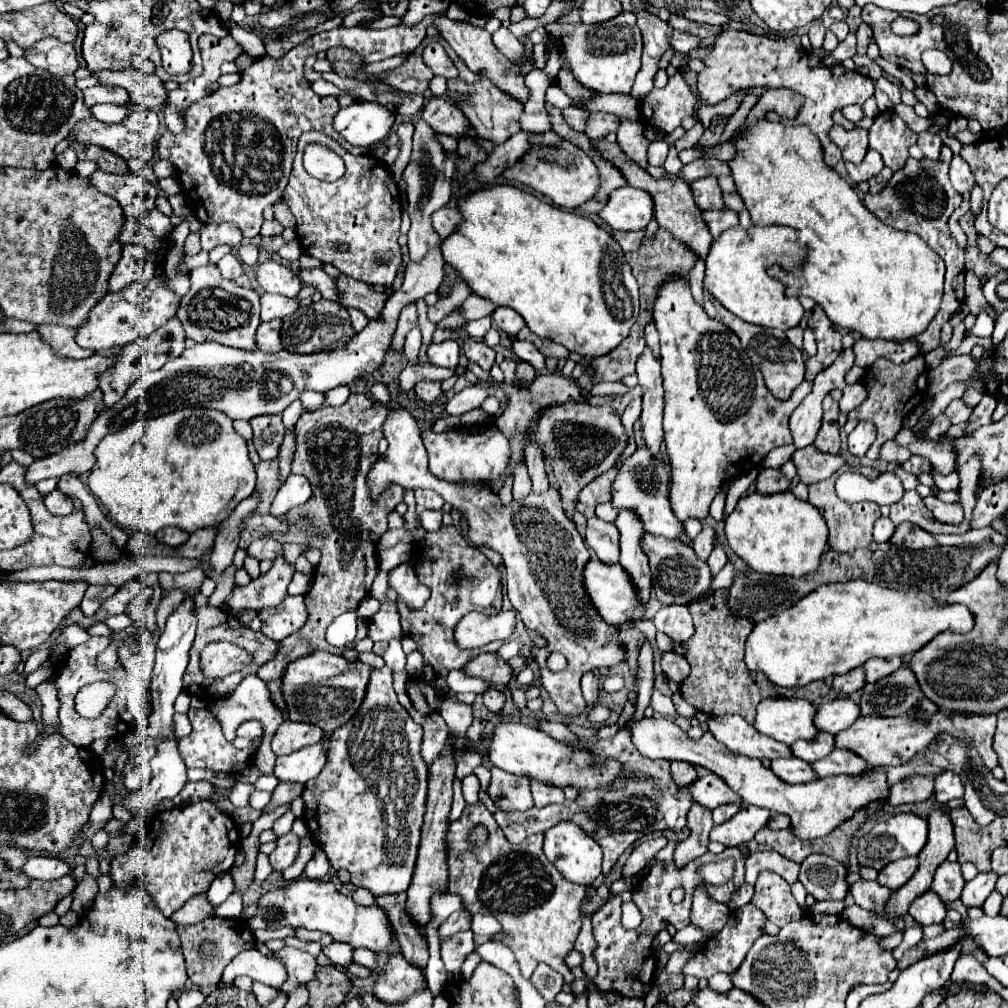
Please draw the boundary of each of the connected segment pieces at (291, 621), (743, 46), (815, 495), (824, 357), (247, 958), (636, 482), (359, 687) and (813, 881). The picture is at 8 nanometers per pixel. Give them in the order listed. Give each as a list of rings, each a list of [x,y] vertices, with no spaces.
[[[288,596],[280,606],[272,610],[260,610],[262,632],[272,640],[284,640],[292,632],[300,630],[308,620],[308,610],[302,596]]]
[[[724,26],[720,38],[714,42],[712,54],[704,60],[704,64],[706,68],[698,74],[698,88],[706,90],[704,98],[726,98],[734,92],[732,88],[744,88],[744,86],[762,86],[768,90],[784,86],[788,90],[802,94],[804,104],[798,110],[796,118],[784,120],[778,114],[768,112],[766,120],[782,122],[788,126],[808,126],[820,138],[824,150],[824,162],[830,168],[834,168],[842,158],[838,146],[828,140],[828,130],[832,126],[832,112],[848,104],[864,104],[874,94],[872,80],[854,70],[848,70],[844,66],[832,66],[832,70],[828,66],[810,68],[808,52],[802,48],[800,36],[772,38],[768,34],[732,30],[730,26]]]
[[[837,473],[832,474],[832,478],[828,478],[824,482],[812,484],[808,502],[814,504],[822,512],[822,516],[828,524],[828,544],[830,544],[830,548],[836,550],[836,552],[854,552],[858,548],[866,548],[872,542],[872,526],[880,518],[880,508],[878,508],[876,502],[848,504],[848,502],[840,500],[836,496],[836,490],[834,490],[834,482],[839,476]]]
[[[818,304],[811,312],[808,327],[814,332],[818,344],[816,356],[808,356],[805,362],[805,379],[813,381],[816,374],[826,366],[830,366],[836,360],[836,356],[842,352],[842,342],[840,342],[842,334],[834,330],[834,325]]]
[[[248,950],[238,954],[224,969],[218,988],[226,988],[233,983],[236,976],[246,975],[266,986],[280,988],[286,982],[286,968],[276,958],[262,956],[258,950]]]
[[[638,448],[628,460],[624,460],[622,464],[618,464],[618,476],[614,482],[614,498],[612,498],[612,506],[618,508],[634,508],[642,522],[644,522],[644,530],[656,536],[664,536],[670,540],[676,540],[684,534],[684,526],[676,520],[674,512],[668,510],[668,484],[670,484],[670,474],[668,470],[656,462],[648,450]]]
[[[314,652],[288,664],[282,680],[288,720],[310,722],[332,734],[350,722],[360,710],[372,670],[372,666],[366,666],[362,662],[348,662],[346,658],[330,652]]]
[[[810,854],[802,862],[800,882],[816,900],[844,900],[848,894],[846,868],[824,854]]]

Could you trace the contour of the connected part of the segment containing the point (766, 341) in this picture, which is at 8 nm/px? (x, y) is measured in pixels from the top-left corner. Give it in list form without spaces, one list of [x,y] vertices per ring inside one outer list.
[[[710,296],[710,300],[714,302],[722,324],[736,332],[736,336],[742,342],[742,348],[746,350],[750,360],[760,368],[768,390],[776,398],[786,400],[792,394],[792,390],[804,380],[804,354],[788,342],[788,338],[782,330],[764,330],[762,326],[748,326],[748,322],[740,322],[740,318],[732,318],[732,314],[728,314],[728,310],[724,310],[724,306],[720,306],[720,302],[716,302],[716,298]]]

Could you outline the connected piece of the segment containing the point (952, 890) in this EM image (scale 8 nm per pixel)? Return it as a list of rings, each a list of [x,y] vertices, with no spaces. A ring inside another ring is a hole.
[[[942,862],[934,874],[934,882],[932,882],[932,890],[944,900],[944,902],[952,902],[958,900],[962,894],[966,880],[962,878],[960,872],[960,864],[958,862]]]

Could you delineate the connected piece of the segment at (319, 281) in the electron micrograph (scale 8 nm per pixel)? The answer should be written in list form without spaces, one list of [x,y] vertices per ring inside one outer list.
[[[300,268],[298,278],[304,284],[316,286],[324,298],[332,298],[332,278],[322,268],[312,268],[312,270],[302,270]]]

